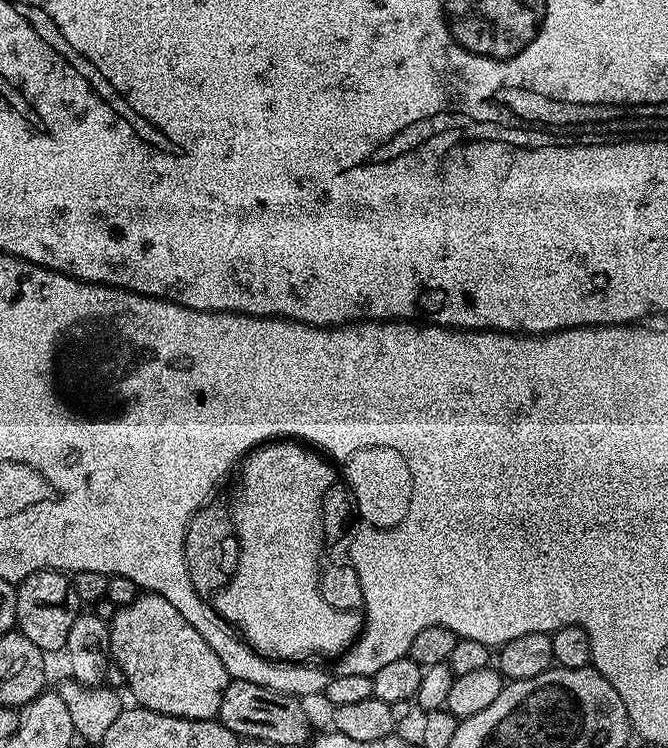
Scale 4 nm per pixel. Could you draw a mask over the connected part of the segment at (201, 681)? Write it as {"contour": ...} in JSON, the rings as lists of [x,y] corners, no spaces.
{"contour":[[[145,593],[129,608],[119,609],[109,623],[109,653],[115,665],[123,670],[127,688],[141,707],[150,711],[186,719],[213,719],[220,710],[221,694],[230,682],[225,666],[219,661],[198,630],[160,595]]]}

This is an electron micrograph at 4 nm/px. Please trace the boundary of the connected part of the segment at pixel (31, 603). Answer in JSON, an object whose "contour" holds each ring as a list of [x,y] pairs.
{"contour":[[[35,572],[30,578],[21,580],[16,588],[16,623],[18,631],[26,638],[30,638],[30,642],[34,642],[34,646],[38,646],[40,651],[45,654],[51,652],[60,652],[64,644],[68,640],[70,634],[70,626],[74,626],[77,616],[81,615],[82,605],[80,599],[74,594],[72,589],[72,581],[63,572]]]}

